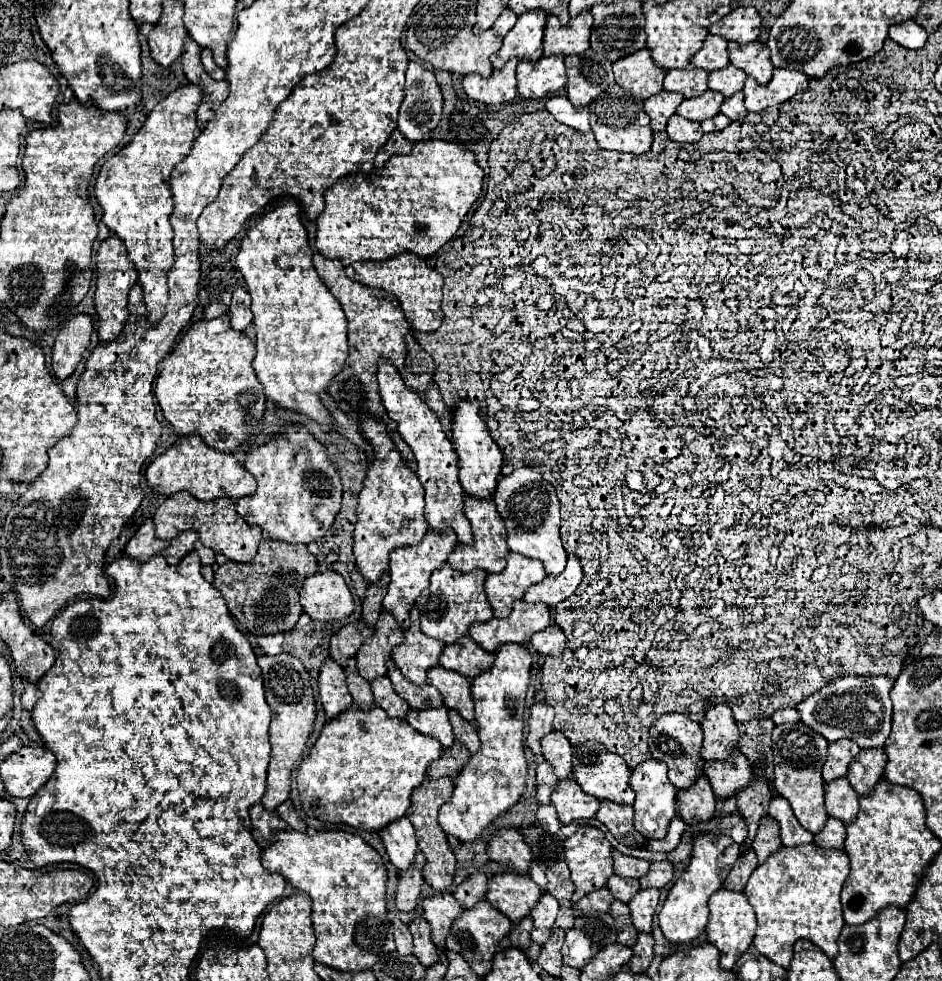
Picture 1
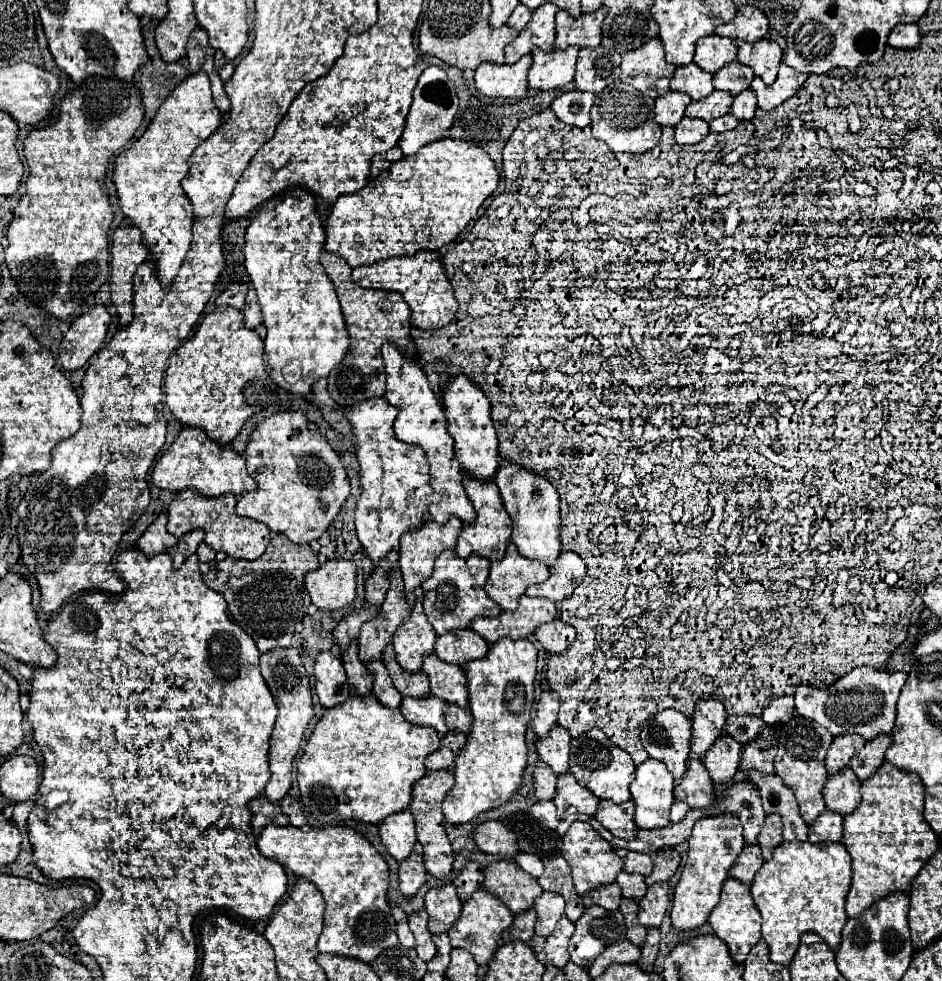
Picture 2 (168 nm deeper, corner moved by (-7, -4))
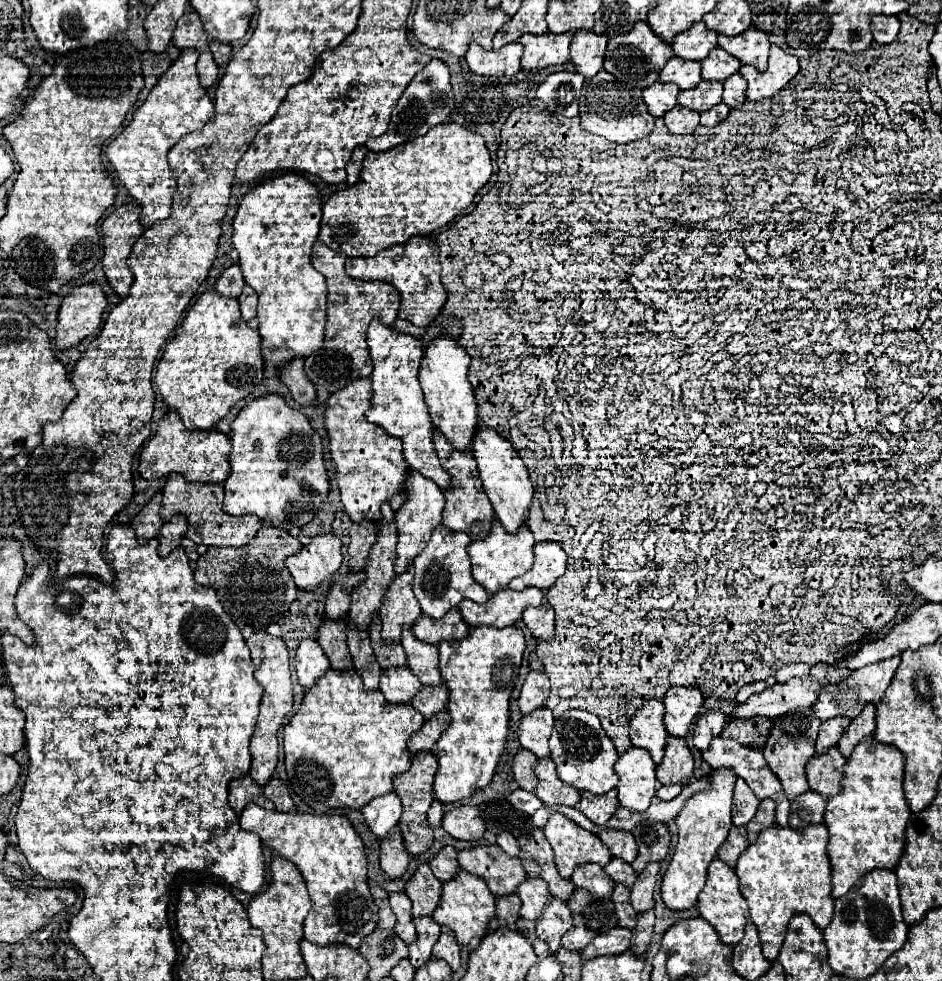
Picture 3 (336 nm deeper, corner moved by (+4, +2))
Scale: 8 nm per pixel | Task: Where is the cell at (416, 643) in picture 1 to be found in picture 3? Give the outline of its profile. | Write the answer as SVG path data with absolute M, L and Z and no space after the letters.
M407 568L401 576L395 576L391 588L387 590L379 614L383 620L381 636L383 640L387 640L387 644L401 642L403 626L413 626L415 620L421 618L421 608L417 604L417 598L413 596L411 584L413 568Z

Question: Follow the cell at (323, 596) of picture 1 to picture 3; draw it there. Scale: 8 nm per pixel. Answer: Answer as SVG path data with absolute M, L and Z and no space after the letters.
M333 534L315 536L299 554L285 560L295 584L305 592L313 592L319 584L331 580L341 568L341 562L341 540Z

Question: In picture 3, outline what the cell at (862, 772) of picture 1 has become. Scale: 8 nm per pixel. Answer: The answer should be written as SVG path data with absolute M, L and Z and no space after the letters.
M867 704L863 708L863 712L851 720L851 724L847 726L847 732L843 732L837 748L841 750L841 754L845 758L851 756L851 752L855 750L855 746L867 738L867 736L873 736L873 730L875 730L875 706L873 704Z

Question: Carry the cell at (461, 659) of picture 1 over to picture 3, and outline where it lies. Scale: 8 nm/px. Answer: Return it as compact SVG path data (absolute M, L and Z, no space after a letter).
M453 608L439 620L421 616L413 626L413 634L427 644L439 644L443 640L463 640L469 634L469 626L463 622L459 610Z

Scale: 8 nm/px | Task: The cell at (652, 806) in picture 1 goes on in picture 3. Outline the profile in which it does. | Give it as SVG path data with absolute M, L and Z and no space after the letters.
M629 748L623 756L619 756L615 772L619 776L617 792L623 808L631 812L645 812L651 806L657 792L655 768L651 754L643 752L643 748Z

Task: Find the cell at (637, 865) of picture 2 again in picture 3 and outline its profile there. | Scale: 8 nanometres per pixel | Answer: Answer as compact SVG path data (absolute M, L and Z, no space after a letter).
M601 830L597 834L607 848L611 850L611 856L621 858L625 862L633 862L637 856L637 842L633 838L633 834L629 832L615 832L615 830Z

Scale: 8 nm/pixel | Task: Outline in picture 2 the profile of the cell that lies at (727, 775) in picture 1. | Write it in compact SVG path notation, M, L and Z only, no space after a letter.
M730 734L720 736L718 742L710 746L710 750L704 756L704 766L708 768L716 784L722 784L734 778L740 766L740 750L742 746Z

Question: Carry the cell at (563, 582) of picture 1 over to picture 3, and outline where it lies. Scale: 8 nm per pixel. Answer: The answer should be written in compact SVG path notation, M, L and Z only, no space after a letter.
M539 542L535 544L535 564L533 568L511 580L511 590L525 590L529 586L549 590L559 576L567 572L567 554L557 542Z

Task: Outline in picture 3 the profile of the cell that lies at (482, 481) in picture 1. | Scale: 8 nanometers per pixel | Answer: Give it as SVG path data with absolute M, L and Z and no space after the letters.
M439 336L429 344L419 368L419 382L425 394L425 404L435 428L449 440L449 444L461 452L471 450L471 438L477 432L477 400L473 386L467 380L471 356L449 336Z

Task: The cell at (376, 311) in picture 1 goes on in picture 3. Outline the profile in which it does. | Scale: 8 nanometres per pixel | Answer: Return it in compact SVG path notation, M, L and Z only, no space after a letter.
M315 242L311 264L319 270L327 280L327 324L325 324L325 344L319 352L311 354L305 360L307 378L317 386L327 390L329 394L345 388L353 380L369 378L373 364L369 356L369 348L365 342L367 326L373 318L379 318L381 324L393 326L399 312L399 292L387 282L359 282L355 278L345 276L343 270L343 252L335 252L327 248L323 242Z

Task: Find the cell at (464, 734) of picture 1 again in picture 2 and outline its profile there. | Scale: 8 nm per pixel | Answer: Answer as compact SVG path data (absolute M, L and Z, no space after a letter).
M446 704L444 722L446 722L446 726L450 730L462 730L464 734L468 734L470 722L472 722L472 714L470 714L468 708L462 708L458 704Z

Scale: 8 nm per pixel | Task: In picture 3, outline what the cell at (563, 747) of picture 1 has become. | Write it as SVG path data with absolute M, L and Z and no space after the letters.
M539 708L523 716L519 724L519 742L525 750L531 750L537 758L549 758L549 736L553 728L553 714L547 708Z

